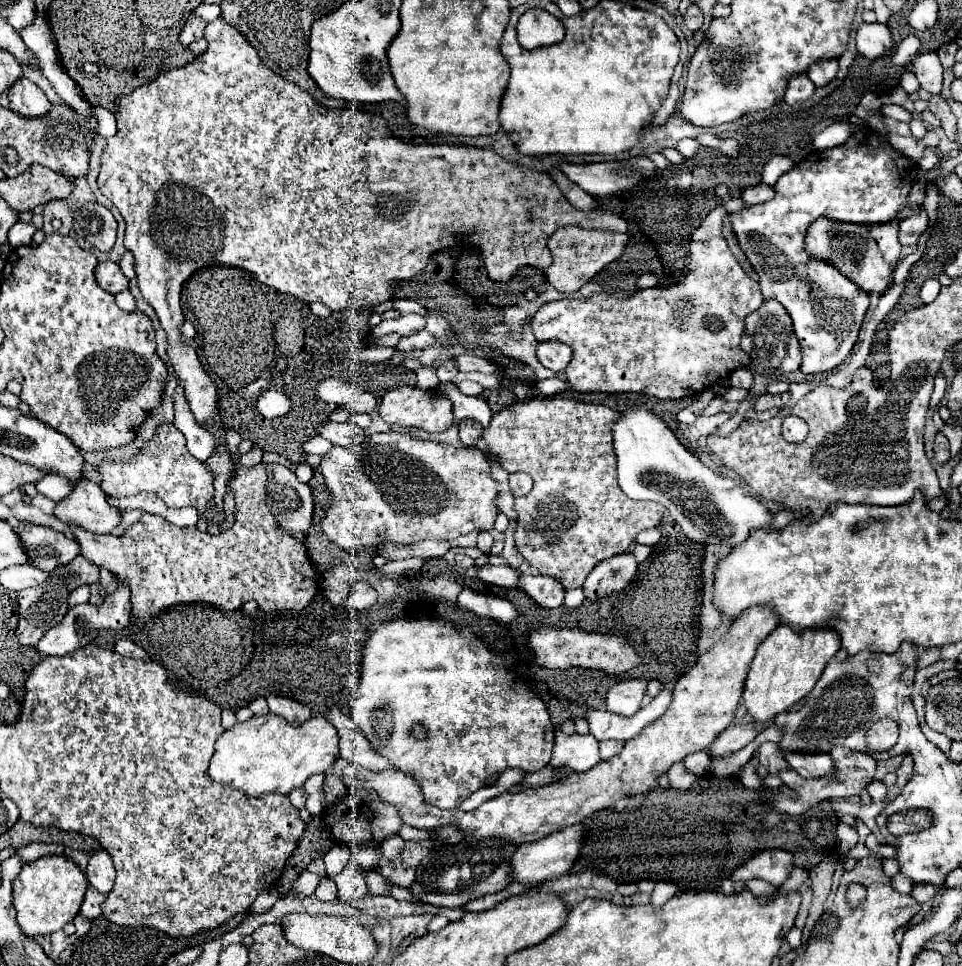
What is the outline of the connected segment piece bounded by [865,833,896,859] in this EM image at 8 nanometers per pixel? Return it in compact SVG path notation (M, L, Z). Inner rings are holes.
M872 833L866 838L865 845L873 855L881 859L894 858L896 855L896 850L894 847L887 844L880 844L876 840L876 836Z

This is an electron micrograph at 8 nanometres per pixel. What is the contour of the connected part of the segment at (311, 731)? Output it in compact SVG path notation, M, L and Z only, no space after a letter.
M267 713L245 723L235 723L217 739L209 763L209 777L215 783L239 789L247 797L267 793L289 795L291 789L301 787L311 775L327 773L337 755L337 731L321 715L311 717L301 727L293 727L279 715Z

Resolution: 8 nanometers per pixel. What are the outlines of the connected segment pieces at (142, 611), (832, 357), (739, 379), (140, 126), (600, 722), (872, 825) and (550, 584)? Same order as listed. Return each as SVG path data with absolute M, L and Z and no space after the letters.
M229 453L229 457L233 459L235 471L233 477L227 481L227 493L233 495L237 513L235 523L219 535L207 535L199 531L197 525L179 527L153 513L143 513L141 519L131 527L127 527L121 537L89 535L87 531L71 529L81 545L81 555L99 569L107 569L117 579L117 583L123 583L131 589L133 615L129 629L133 635L137 635L151 617L181 603L207 603L223 611L237 611L243 603L257 601L259 609L263 609L265 613L273 611L283 613L283 611L303 611L323 591L323 577L317 573L307 553L307 547L295 537L279 531L275 517L265 505L265 481L269 477L267 465L261 461L255 467L245 467L237 455Z
M861 129L845 145L815 151L811 159L797 163L775 183L775 197L771 201L731 215L741 249L755 271L761 273L759 285L763 299L777 299L793 319L803 355L799 369L803 375L833 371L847 359L869 307L865 291L857 289L835 267L811 259L805 253L803 239L809 225L819 215L849 223L883 223L915 215L917 209L905 205L905 197L915 179L915 163L897 153L877 131Z
M739 367L737 371L733 371L729 379L731 379L731 385L733 387L751 389L751 385L753 385L753 373L749 369L745 369L745 367Z
M221 17L215 19L205 27L205 39L209 41L209 47L205 53L201 53L193 63L169 69L157 75L157 79L137 87L133 93L119 99L119 111L117 117L117 135L107 139L107 147L101 157L101 173L99 173L99 189L101 193L121 211L125 219L125 247L135 255L135 271L137 271L137 287L145 301L155 309L161 327L167 335L167 357L173 367L173 375L177 379L177 385L183 387L183 395L187 399L187 405L197 419L197 423L209 431L215 437L215 453L229 453L225 445L225 429L221 421L221 407L217 399L217 387L213 379L205 373L199 357L197 357L197 345L195 341L187 341L181 335L181 325L185 321L183 309L181 309L181 289L183 283L197 271L201 265L233 265L239 269L245 269L257 279L281 293L293 295L305 303L321 301L333 311L341 309L363 309L373 307L379 301L391 299L391 283L393 281L405 281L419 275L433 255L437 255L443 249L449 247L461 247L461 249L475 249L479 257L483 259L489 279L507 283L517 269L531 265L541 271L545 271L551 265L551 255L547 249L547 239L557 231L559 227L577 225L581 229L603 229L603 231L627 231L627 221L605 213L605 211L579 211L575 209L557 183L547 175L539 171L531 171L525 167L513 167L511 163L505 163L499 155L495 155L491 149L479 149L479 147L461 147L461 145L409 145L395 139L389 129L385 127L385 119L379 115L373 115L357 109L325 109L319 105L307 91L297 87L295 83L283 79L273 69L269 69L257 55L257 51L249 45L241 33L225 23Z
M663 691L659 693L647 707L639 709L631 717L615 715L609 711L599 711L599 709L587 709L585 719L589 724L590 733L598 740L629 741L637 737L643 727L647 727L651 721L661 717L671 703L671 693Z
M871 803L871 805L849 805L849 813L857 815L857 819L861 819L871 831L877 831L877 823L875 817L883 811L885 803Z
M521 575L517 581L517 589L525 591L541 609L557 609L563 603L563 587L557 579L549 579L545 575Z

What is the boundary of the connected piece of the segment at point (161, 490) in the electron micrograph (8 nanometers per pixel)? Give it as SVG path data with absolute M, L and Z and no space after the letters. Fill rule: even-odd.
M161 425L157 435L149 441L143 453L139 453L129 463L103 463L99 467L103 483L101 489L111 499L131 497L143 491L155 493L169 507L197 507L199 515L207 513L207 505L213 495L213 473L195 457L189 455L183 435L175 425Z

